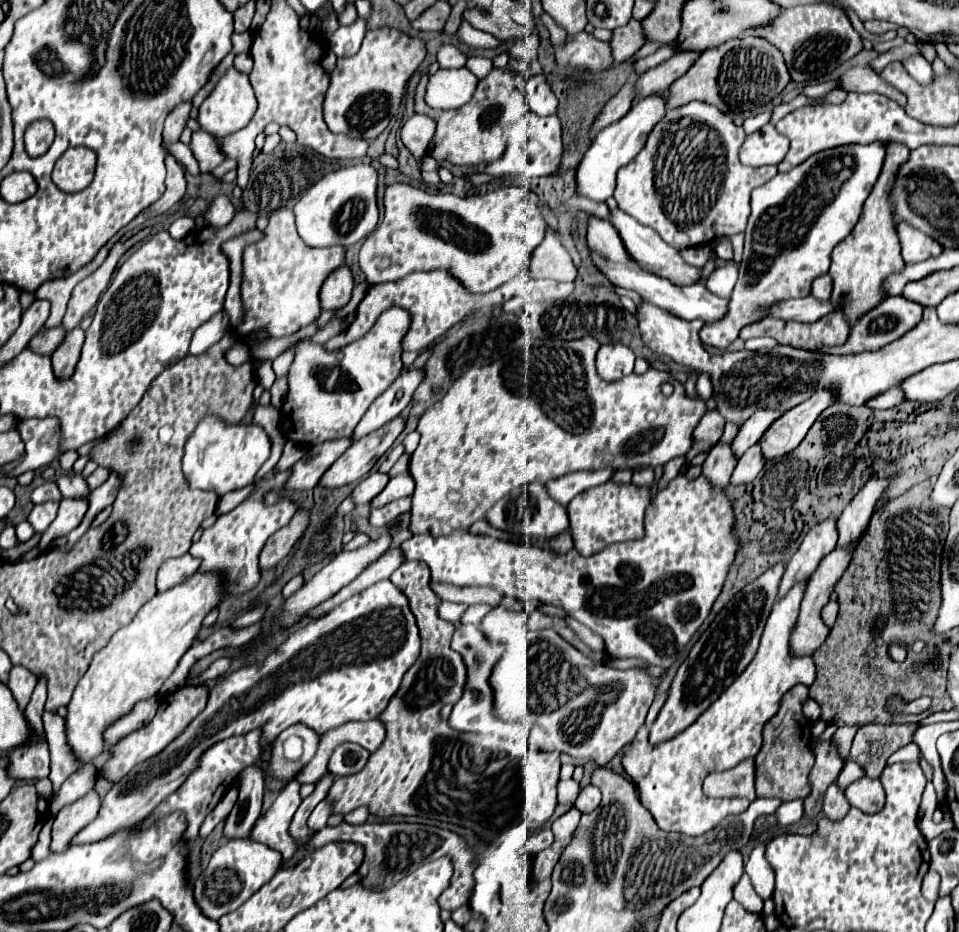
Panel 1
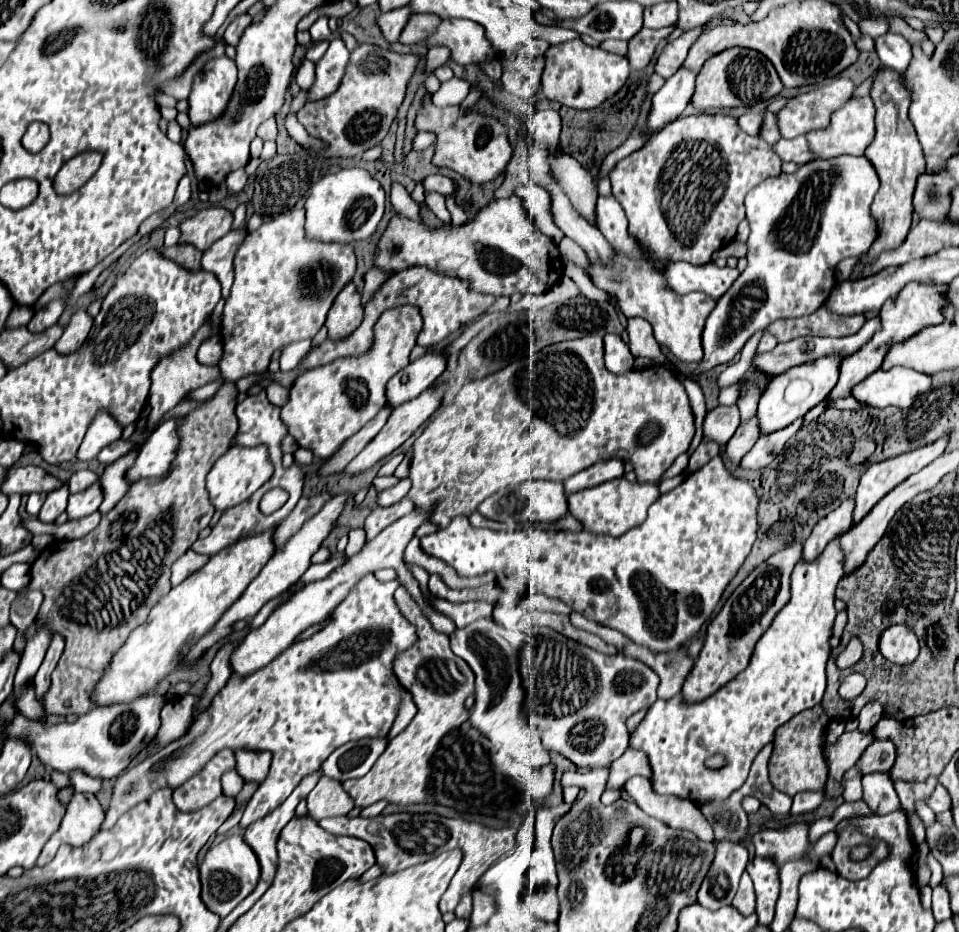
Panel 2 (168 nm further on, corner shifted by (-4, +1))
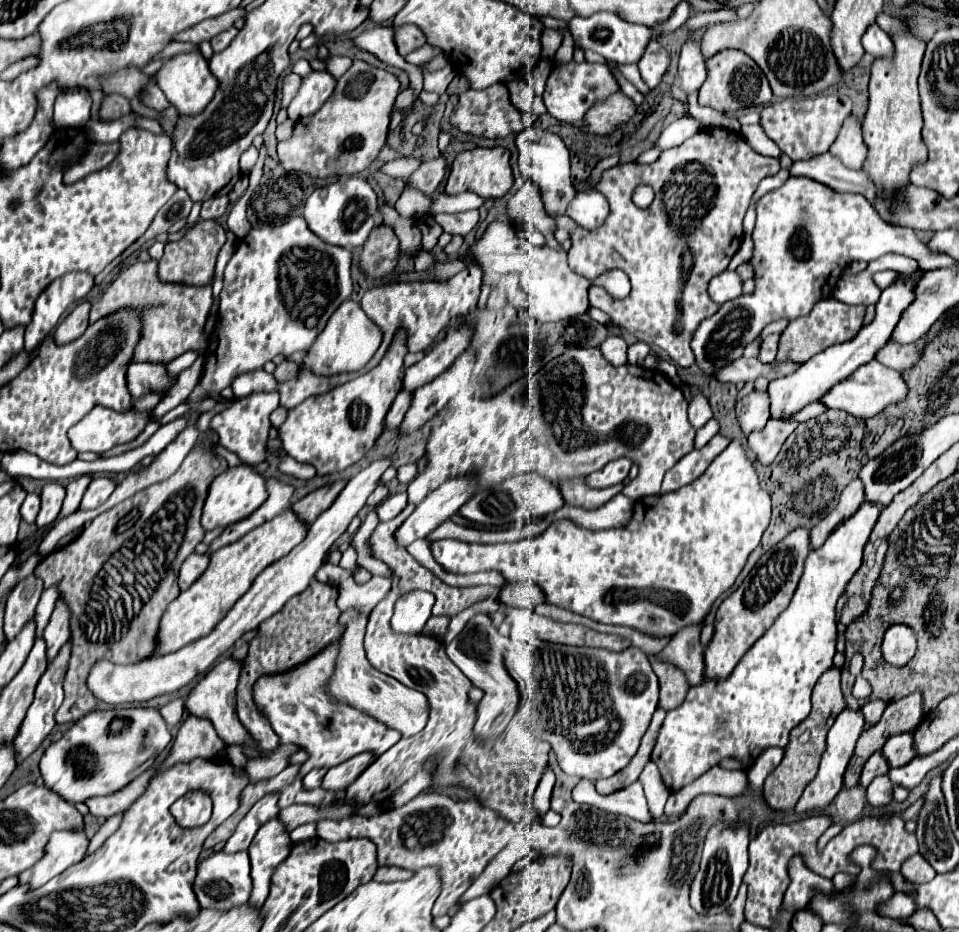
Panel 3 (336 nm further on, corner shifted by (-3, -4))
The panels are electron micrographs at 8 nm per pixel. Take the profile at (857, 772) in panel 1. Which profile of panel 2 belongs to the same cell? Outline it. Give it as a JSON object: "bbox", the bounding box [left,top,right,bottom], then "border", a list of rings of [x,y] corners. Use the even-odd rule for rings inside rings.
{"bbox":[856,740,896,774],"border":[[[876,740],[872,746],[868,746],[864,750],[860,760],[856,762],[856,768],[862,774],[888,772],[892,768],[892,764],[894,764],[894,758],[896,758],[894,744],[888,742],[888,740]]]}

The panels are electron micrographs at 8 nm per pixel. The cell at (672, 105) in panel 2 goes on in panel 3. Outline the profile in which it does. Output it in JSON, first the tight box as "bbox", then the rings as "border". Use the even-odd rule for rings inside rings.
{"bbox":[679,39,707,93],"border":[[[687,39],[679,53],[679,85],[685,93],[697,91],[707,77],[705,57],[701,53],[701,43]]]}

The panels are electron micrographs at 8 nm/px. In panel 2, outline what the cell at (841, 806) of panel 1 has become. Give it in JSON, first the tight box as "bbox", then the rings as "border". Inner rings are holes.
{"bbox":[842,768,862,802],"border":[[[850,768],[846,774],[844,774],[844,780],[842,780],[842,786],[844,786],[844,792],[842,792],[842,798],[844,802],[858,802],[862,798],[862,774],[856,770],[856,768]]]}

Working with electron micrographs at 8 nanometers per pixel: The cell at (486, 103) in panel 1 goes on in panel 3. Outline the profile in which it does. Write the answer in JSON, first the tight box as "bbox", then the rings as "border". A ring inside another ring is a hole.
{"bbox":[445,149,513,199],"border":[[[471,149],[457,155],[455,163],[451,165],[451,173],[445,189],[449,195],[473,191],[483,199],[489,199],[489,197],[497,199],[497,197],[503,197],[511,189],[511,185],[513,185],[513,173],[511,173],[507,149]]]}

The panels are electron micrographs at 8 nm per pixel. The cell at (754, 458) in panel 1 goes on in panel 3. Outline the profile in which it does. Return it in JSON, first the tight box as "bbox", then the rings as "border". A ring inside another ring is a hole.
{"bbox":[749,419,797,465],"border":[[[769,419],[763,431],[755,431],[749,435],[749,447],[763,465],[769,465],[777,457],[785,439],[795,431],[795,427],[797,427],[795,421]]]}

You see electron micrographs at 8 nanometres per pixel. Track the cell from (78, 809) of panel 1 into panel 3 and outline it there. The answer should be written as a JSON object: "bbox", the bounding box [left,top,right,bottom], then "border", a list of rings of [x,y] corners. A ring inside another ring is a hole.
{"bbox":[19,831,89,889],"border":[[[57,831],[47,843],[45,855],[27,871],[19,875],[19,885],[39,889],[49,879],[61,875],[67,867],[79,863],[89,845],[85,831]]]}

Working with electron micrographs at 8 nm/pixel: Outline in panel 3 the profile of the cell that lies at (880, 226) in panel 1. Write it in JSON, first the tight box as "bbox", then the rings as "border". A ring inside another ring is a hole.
{"bbox":[863,27,927,195],"border":[[[911,27],[889,33],[895,53],[891,59],[879,57],[871,65],[869,81],[869,109],[863,121],[863,139],[867,145],[867,159],[863,171],[891,195],[895,189],[901,189],[909,183],[909,171],[915,163],[927,159],[927,147],[921,139],[921,107],[919,107],[919,89],[917,77],[921,71],[921,59],[925,53],[925,41],[917,39]]]}

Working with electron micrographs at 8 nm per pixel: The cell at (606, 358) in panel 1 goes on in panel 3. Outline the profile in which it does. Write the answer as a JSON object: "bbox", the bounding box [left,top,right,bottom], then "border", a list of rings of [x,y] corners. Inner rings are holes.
{"bbox":[601,335,627,367],"border":[[[615,335],[607,337],[607,339],[601,343],[601,353],[603,353],[603,357],[605,357],[611,365],[615,365],[615,367],[627,363],[627,343],[625,343],[621,337],[615,337]]]}

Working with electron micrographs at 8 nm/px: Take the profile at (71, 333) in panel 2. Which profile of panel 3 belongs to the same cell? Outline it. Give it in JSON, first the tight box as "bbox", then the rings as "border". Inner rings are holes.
{"bbox":[55,301,91,345],"border":[[[83,301],[79,303],[67,317],[65,321],[57,327],[55,331],[55,343],[65,345],[75,341],[75,337],[81,337],[89,325],[89,311],[91,311],[91,303]]]}

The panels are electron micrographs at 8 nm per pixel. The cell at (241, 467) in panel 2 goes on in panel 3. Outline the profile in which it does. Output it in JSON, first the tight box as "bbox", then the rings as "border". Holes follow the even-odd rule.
{"bbox":[201,465,269,531],"border":[[[249,465],[227,469],[209,487],[209,495],[207,495],[207,501],[203,507],[201,525],[205,531],[211,531],[215,527],[229,527],[239,519],[247,519],[259,505],[263,505],[267,495],[269,493],[267,493],[263,477],[257,471],[253,471]]]}

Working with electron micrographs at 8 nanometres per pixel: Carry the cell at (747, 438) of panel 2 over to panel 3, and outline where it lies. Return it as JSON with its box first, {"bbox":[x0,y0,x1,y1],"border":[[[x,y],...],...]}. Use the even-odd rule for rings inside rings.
{"bbox":[737,391,769,435],"border":[[[753,391],[747,397],[737,401],[737,419],[745,435],[759,431],[769,421],[769,397],[767,391]]]}

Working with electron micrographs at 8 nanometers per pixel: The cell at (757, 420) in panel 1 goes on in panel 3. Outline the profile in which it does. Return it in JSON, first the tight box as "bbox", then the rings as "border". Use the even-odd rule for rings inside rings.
{"bbox":[769,285,915,419],"border":[[[889,285],[887,289],[883,289],[881,299],[877,303],[877,317],[873,323],[865,325],[859,335],[847,343],[839,343],[839,345],[831,345],[825,351],[821,351],[819,355],[811,357],[805,365],[801,365],[795,373],[787,375],[787,377],[779,377],[773,379],[769,383],[769,395],[771,395],[771,417],[773,419],[787,419],[789,415],[793,415],[795,411],[799,411],[801,407],[805,407],[807,403],[819,401],[821,395],[827,393],[827,389],[831,389],[833,385],[837,385],[839,381],[847,379],[855,369],[859,369],[861,365],[865,365],[867,361],[871,361],[875,357],[875,353],[887,343],[887,339],[891,337],[895,325],[899,323],[899,317],[903,313],[903,309],[907,309],[907,305],[913,301],[915,297],[915,285]]]}

